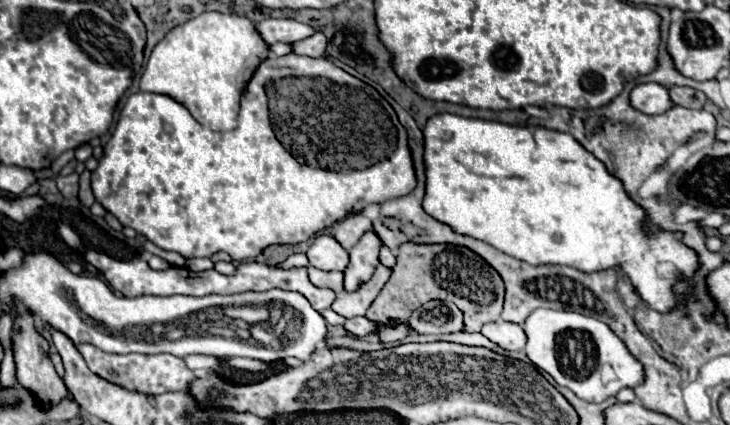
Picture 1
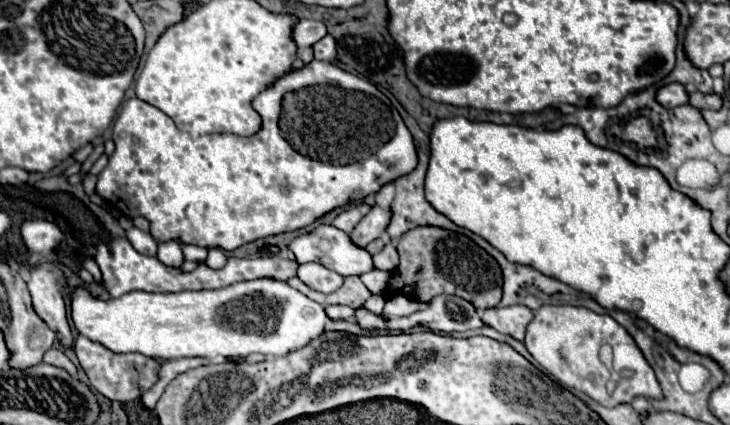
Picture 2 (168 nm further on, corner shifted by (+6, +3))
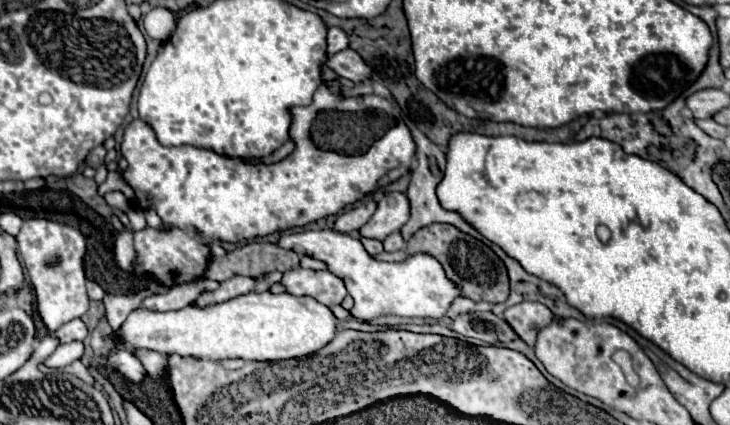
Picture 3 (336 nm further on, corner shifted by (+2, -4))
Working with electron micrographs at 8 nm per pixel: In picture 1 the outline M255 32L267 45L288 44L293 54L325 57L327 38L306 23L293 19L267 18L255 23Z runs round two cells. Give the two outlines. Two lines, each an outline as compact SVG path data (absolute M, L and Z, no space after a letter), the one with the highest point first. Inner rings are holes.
M267 18L255 23L255 32L262 37L267 45L275 43L291 44L297 40L308 38L315 34L311 26L293 19Z
M315 32L314 35L306 39L297 40L297 43L289 44L293 54L310 56L312 58L325 57L327 38L321 32Z

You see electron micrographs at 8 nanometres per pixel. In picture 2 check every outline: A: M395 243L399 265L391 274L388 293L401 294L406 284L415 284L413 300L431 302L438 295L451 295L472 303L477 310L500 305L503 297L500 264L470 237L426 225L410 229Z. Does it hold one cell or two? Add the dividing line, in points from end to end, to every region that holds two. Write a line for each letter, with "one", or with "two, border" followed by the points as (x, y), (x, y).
A: one

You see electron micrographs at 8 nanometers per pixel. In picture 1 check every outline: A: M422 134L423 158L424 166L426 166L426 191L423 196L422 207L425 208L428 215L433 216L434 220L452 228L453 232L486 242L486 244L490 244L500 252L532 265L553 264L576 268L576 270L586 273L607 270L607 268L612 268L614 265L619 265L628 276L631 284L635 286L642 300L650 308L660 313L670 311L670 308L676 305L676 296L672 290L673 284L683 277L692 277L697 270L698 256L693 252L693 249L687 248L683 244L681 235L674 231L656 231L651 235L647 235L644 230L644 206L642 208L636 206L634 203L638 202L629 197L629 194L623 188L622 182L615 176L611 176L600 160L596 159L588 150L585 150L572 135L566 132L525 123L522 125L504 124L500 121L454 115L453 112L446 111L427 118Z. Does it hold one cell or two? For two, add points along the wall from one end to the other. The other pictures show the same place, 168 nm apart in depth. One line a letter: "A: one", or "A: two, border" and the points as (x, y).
A: one

